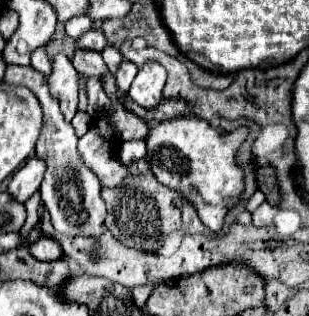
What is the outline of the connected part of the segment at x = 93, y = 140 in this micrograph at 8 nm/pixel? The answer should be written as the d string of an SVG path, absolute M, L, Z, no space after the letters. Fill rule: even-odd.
M107 114L93 118L89 132L79 138L79 154L87 162L87 166L99 176L103 186L117 188L123 184L125 178L135 176L139 172L139 162L133 162L131 166L123 166L115 158L115 132L111 130L107 122Z

